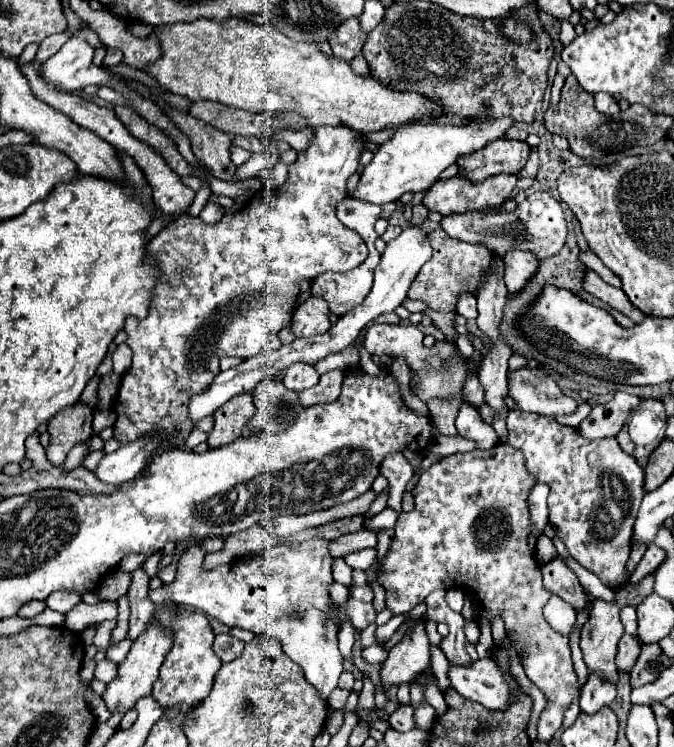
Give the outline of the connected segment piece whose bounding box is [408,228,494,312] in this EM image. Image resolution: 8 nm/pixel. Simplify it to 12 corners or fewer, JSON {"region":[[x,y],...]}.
{"region":[[428,232],[432,256],[408,298],[454,312],[494,260],[484,244]]}

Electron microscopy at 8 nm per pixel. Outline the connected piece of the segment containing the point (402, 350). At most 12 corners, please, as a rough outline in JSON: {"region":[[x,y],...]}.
{"region":[[372,324],[364,348],[402,356],[412,392],[452,398],[468,378],[456,346],[422,346],[414,324]]}

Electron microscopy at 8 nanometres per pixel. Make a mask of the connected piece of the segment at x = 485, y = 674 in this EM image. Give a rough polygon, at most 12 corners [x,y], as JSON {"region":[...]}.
{"region":[[490,658],[450,666],[460,696],[502,712],[518,700]]}

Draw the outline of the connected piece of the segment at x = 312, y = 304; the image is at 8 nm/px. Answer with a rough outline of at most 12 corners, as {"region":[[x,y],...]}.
{"region":[[310,296],[294,310],[290,330],[296,338],[330,328],[328,304]]}

